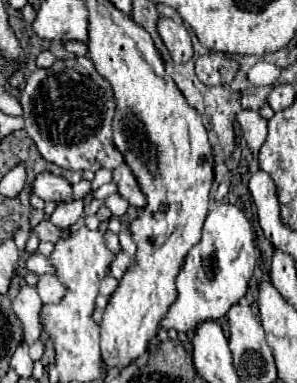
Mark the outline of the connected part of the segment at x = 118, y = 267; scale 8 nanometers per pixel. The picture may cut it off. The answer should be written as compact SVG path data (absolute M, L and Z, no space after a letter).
M118 252L116 254L116 258L112 260L112 264L110 264L110 276L114 276L114 278L122 278L122 274L126 272L126 268L132 264L132 258L130 256L126 256L124 252Z

